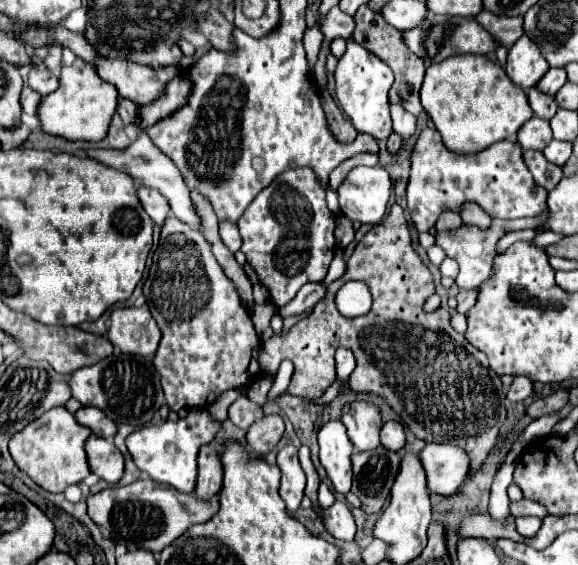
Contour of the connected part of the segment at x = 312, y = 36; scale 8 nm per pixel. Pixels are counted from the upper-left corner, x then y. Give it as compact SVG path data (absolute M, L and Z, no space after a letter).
M316 23L313 28L307 28L303 37L303 46L309 63L309 71L312 75L314 75L314 66L317 61L322 42L323 34L319 29L318 23Z

